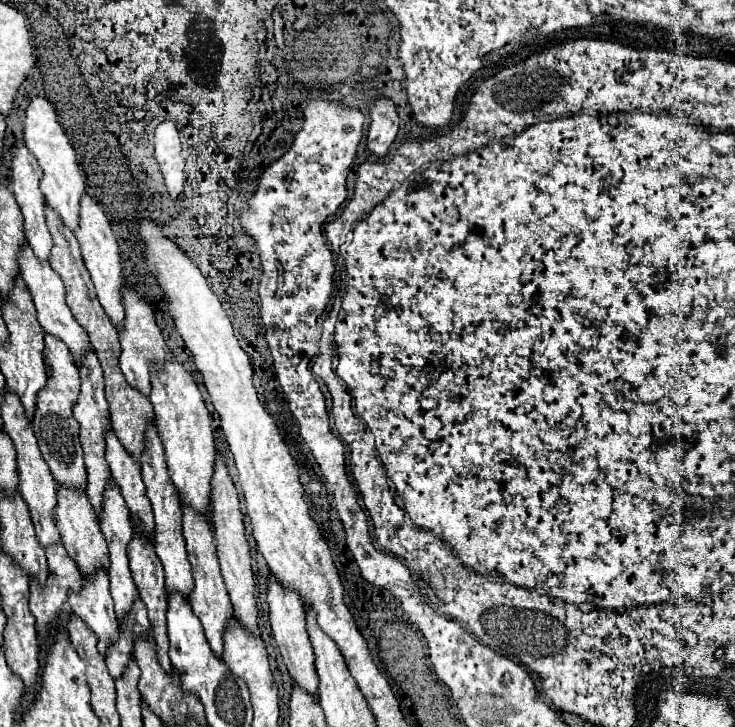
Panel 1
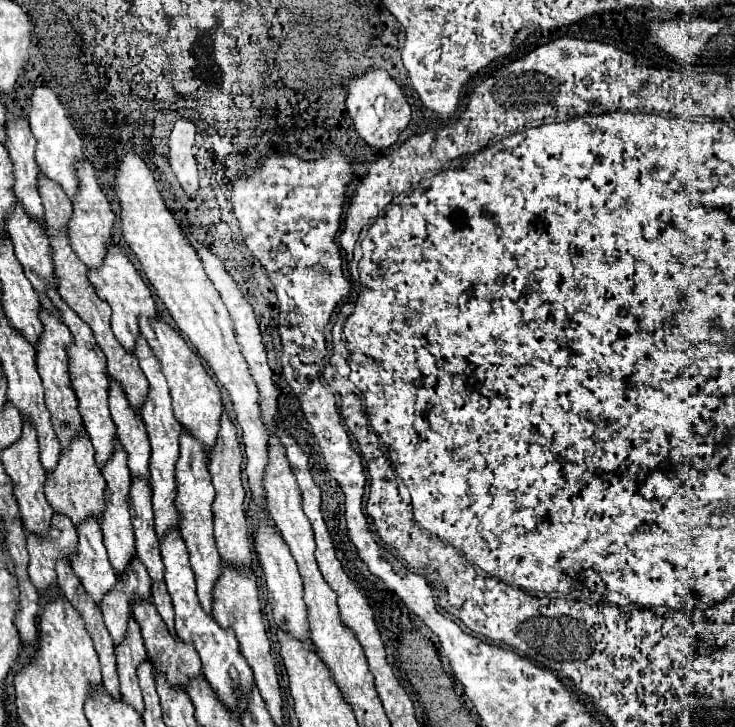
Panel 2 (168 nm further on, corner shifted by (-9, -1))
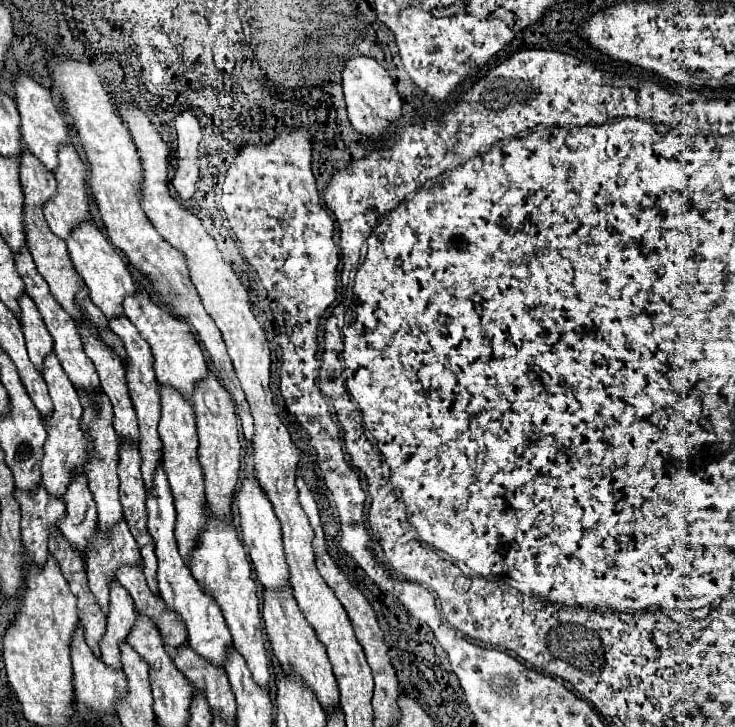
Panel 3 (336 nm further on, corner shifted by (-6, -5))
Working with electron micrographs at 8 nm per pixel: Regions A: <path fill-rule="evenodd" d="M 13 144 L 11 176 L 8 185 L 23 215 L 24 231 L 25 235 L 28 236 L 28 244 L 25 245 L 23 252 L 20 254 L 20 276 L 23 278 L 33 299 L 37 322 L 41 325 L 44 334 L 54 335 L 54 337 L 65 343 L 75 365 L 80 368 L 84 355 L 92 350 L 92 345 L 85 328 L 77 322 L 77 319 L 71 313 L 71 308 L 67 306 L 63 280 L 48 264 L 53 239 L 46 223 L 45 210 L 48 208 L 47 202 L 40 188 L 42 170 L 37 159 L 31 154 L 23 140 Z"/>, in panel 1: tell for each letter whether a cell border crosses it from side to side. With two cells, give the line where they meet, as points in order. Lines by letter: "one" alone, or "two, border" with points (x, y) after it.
A: two, border (28, 244), (28, 247), (38, 258), (47, 262)

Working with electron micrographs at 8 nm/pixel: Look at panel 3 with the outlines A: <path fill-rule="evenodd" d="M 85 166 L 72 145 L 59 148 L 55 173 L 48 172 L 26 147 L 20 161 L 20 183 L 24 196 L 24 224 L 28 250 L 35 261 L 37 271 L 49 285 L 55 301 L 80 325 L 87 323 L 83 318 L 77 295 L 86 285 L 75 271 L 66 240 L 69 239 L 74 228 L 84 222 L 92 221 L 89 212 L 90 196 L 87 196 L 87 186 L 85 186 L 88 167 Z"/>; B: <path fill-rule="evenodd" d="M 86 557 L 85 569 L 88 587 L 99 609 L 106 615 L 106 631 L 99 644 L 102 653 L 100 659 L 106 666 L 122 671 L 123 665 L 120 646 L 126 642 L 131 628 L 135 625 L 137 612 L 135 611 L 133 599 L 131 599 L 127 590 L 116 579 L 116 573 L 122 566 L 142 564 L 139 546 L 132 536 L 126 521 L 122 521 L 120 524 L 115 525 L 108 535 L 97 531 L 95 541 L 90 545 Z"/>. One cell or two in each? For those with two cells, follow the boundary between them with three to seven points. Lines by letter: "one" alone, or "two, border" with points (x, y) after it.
A: two, border (54, 173), (56, 191), (43, 206), (43, 219), (54, 233), (65, 240)
B: two, border (115, 579), (109, 585), (107, 615)

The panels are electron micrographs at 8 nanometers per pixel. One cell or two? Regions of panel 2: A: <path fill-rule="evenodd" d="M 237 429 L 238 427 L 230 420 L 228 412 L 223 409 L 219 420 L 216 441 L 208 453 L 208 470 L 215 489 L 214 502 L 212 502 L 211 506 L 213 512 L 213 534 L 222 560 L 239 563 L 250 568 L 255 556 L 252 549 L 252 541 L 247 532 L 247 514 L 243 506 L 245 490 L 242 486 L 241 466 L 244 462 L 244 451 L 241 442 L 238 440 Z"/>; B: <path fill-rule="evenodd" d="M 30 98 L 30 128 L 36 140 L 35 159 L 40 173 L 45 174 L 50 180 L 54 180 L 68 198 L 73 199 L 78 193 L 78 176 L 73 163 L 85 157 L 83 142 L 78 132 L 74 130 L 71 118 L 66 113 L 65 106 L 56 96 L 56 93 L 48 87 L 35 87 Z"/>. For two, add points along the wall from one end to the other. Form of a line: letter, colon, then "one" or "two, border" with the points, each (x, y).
A: one
B: one

